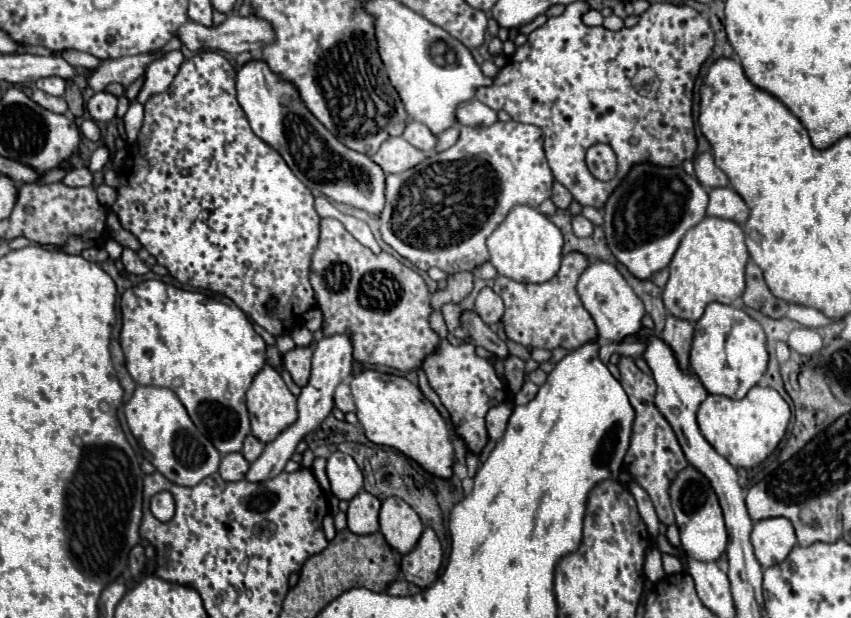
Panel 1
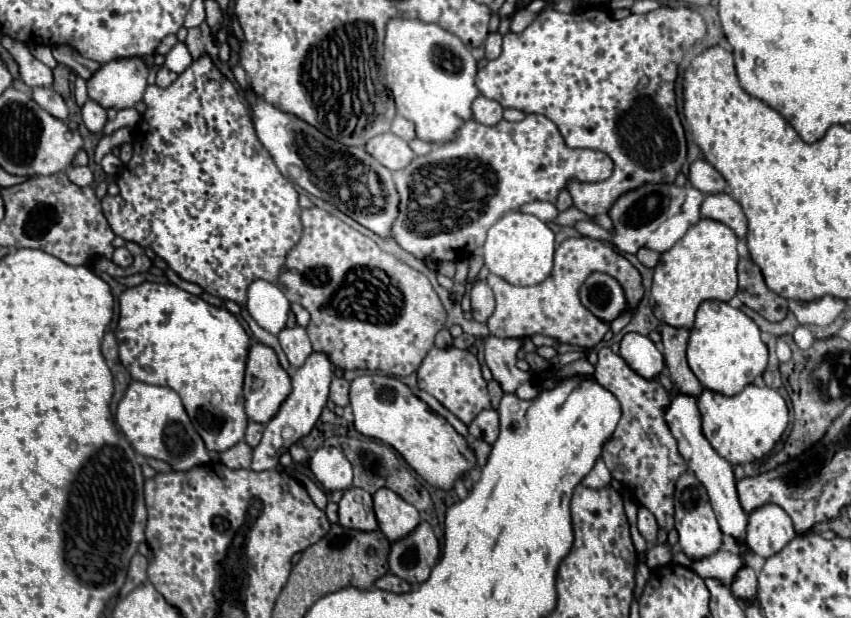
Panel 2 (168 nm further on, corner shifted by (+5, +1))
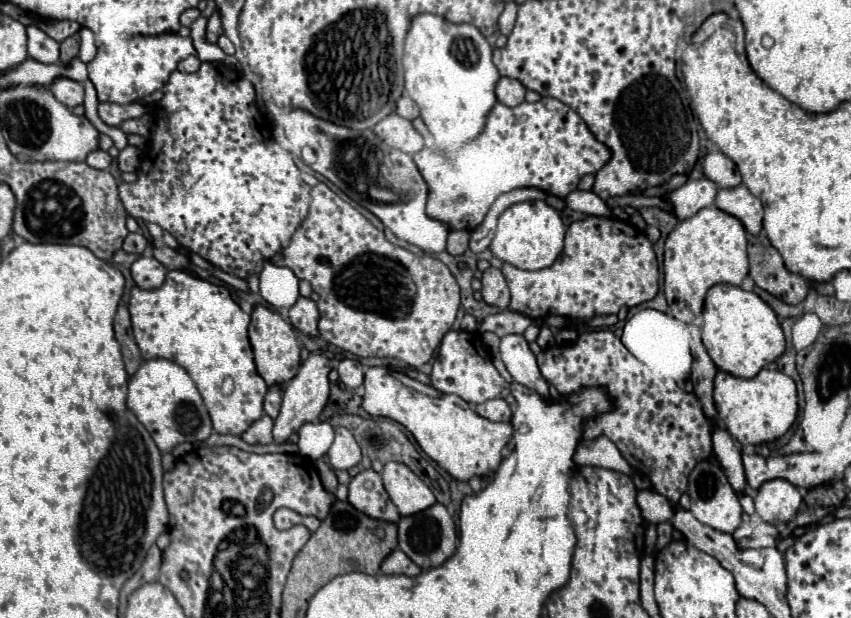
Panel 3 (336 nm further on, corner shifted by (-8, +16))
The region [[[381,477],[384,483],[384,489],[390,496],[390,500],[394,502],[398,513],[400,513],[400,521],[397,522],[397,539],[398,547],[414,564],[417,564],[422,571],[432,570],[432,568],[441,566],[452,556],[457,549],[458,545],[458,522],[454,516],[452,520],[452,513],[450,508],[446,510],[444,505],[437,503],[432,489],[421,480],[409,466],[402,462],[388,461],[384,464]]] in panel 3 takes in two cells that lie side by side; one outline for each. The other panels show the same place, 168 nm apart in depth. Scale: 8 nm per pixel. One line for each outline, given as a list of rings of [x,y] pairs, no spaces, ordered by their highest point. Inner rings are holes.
[[[388,461],[381,471],[384,489],[401,517],[412,516],[437,503],[432,489],[406,464]]]
[[[435,503],[412,516],[400,517],[400,521],[397,522],[398,547],[422,571],[441,566],[456,552],[459,539],[458,522],[455,516],[452,520],[451,513],[450,508],[446,510],[444,505]]]

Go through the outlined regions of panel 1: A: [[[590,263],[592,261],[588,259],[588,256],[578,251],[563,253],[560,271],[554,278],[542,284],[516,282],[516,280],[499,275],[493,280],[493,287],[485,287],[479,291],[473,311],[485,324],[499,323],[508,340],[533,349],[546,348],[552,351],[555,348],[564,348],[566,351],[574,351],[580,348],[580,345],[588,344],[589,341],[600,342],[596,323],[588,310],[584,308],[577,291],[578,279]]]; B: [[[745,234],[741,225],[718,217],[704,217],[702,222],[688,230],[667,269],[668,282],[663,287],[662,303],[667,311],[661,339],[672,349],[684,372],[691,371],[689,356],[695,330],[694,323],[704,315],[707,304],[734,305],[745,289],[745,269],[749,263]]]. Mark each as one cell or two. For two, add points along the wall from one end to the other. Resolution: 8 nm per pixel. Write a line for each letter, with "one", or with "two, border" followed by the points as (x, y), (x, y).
A: two, border (493, 287), (493, 291), (501, 299), (504, 307), (500, 323)
B: two, border (667, 313), (669, 312), (682, 319), (687, 319), (693, 324)

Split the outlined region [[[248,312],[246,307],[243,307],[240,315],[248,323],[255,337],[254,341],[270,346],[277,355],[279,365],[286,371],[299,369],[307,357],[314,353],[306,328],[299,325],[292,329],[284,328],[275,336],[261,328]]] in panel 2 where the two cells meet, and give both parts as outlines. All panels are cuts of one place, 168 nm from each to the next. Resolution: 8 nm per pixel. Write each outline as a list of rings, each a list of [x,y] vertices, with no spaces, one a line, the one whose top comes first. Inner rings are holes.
[[[243,307],[240,315],[248,323],[248,326],[255,337],[254,341],[265,344],[265,346],[270,346],[277,355],[279,365],[281,365],[286,371],[290,371],[290,364],[288,362],[289,359],[287,359],[281,344],[278,342],[278,338],[272,333],[267,332],[266,329],[261,328],[260,325],[256,323],[257,321],[255,321],[248,312],[249,311],[247,311],[246,307]]]
[[[299,325],[292,327],[292,329],[284,328],[276,337],[287,359],[289,359],[291,370],[302,367],[307,357],[314,353],[306,328]]]

